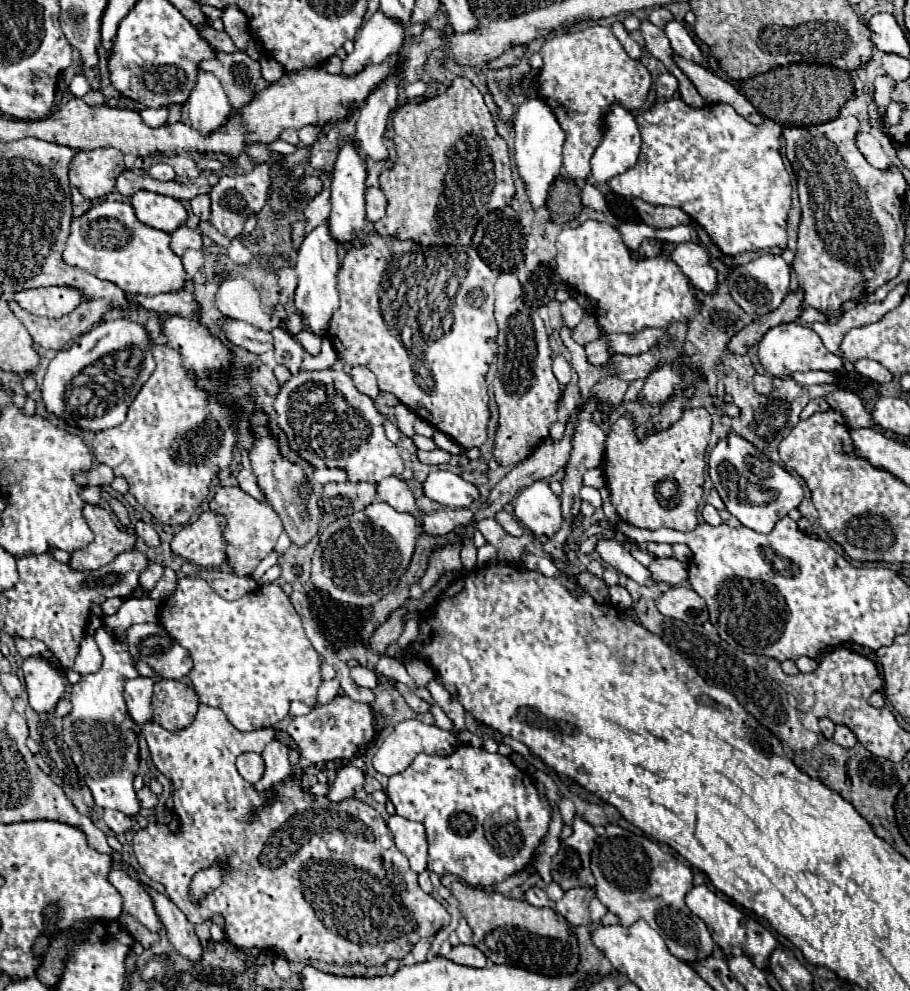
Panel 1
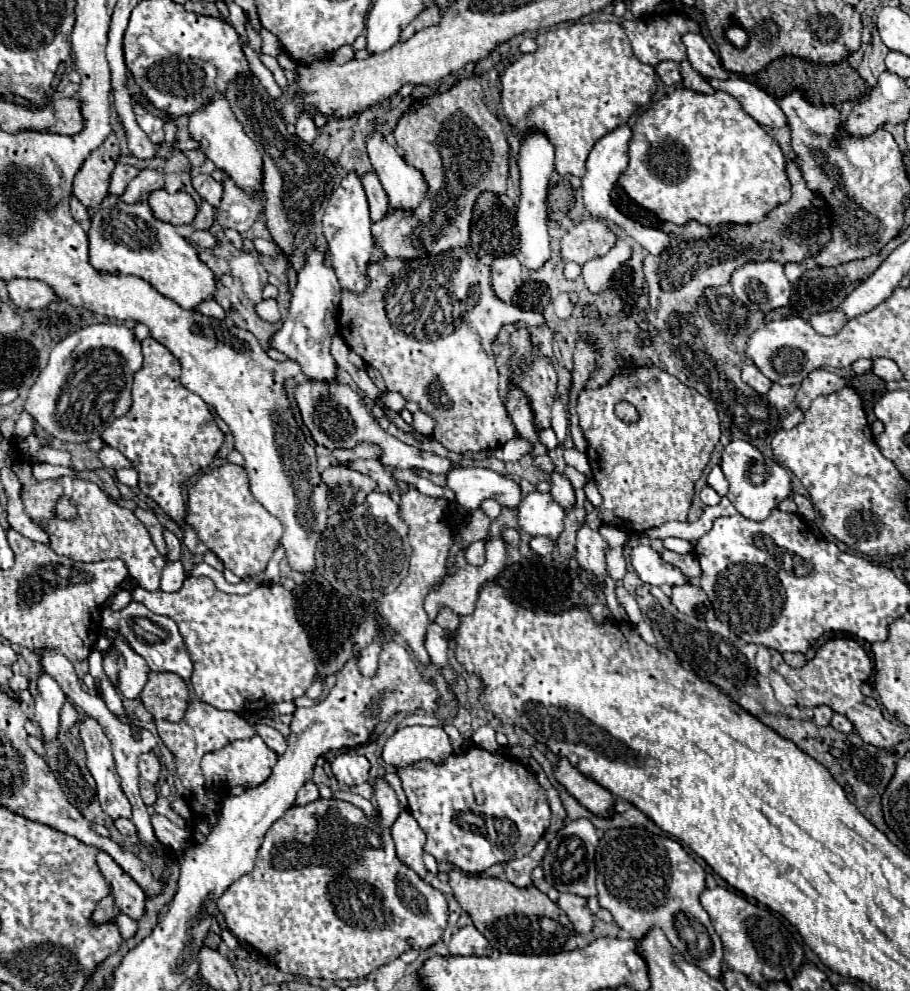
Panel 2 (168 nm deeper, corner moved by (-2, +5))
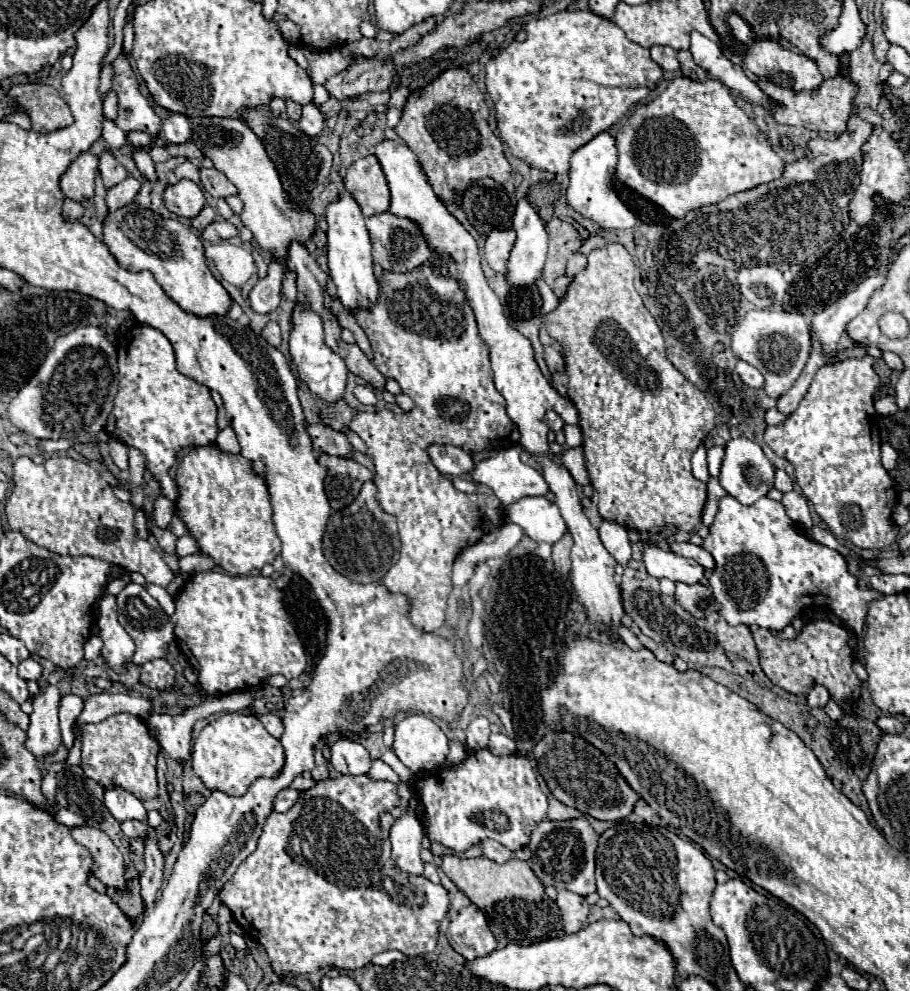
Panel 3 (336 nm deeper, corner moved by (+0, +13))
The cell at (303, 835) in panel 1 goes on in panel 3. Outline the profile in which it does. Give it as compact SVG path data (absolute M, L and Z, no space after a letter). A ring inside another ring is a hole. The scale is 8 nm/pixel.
M342 775L336 779L328 779L328 781L320 781L316 783L312 789L304 791L300 795L300 799L294 803L294 807L286 813L272 813L266 819L264 831L258 839L258 847L256 851L236 869L234 877L220 889L218 897L220 901L232 911L234 921L248 933L252 933L252 937L264 945L270 961L272 961L272 969L276 975L306 975L306 973L316 973L318 969L326 969L326 967L336 967L336 969L344 969L344 971L354 971L360 969L364 965L368 965L372 961L374 955L390 951L390 949L398 949L408 957L414 955L424 955L430 953L436 947L436 939L438 939L438 927L448 911L450 899L448 899L448 891L442 885L434 885L432 881L428 881L426 877L412 877L410 873L404 873L392 859L390 859L390 841L388 841L388 831L382 831L380 827L380 813L390 811L392 807L398 807L398 793L396 793L396 785L390 781L372 781L368 775Z

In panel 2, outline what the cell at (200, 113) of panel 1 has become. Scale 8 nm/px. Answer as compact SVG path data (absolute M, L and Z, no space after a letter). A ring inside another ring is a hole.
M214 97L214 101L210 101L210 105L198 109L198 113L192 113L188 129L190 129L192 139L204 151L204 155L220 171L224 171L236 183L236 187L240 187L248 195L262 191L262 153L258 151L254 141L242 131L242 125L238 125L238 121L224 97Z

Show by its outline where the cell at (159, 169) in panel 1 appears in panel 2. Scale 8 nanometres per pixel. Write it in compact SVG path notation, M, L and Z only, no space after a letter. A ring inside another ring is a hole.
M144 169L134 177L126 191L120 195L122 203L144 203L152 191L158 191L164 187L164 173L154 169Z

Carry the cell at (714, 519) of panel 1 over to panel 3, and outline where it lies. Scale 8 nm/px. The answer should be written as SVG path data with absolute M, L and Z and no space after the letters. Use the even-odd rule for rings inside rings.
M700 445L694 451L694 457L692 457L692 473L702 483L708 483L710 481L710 473L706 469L706 449L704 449L704 445Z

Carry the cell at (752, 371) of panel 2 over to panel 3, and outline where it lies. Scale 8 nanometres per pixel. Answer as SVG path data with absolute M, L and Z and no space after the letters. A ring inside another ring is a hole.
M738 361L736 373L742 377L742 381L744 381L748 387L764 387L764 377L762 377L762 373L760 373L756 367L748 365L746 361Z

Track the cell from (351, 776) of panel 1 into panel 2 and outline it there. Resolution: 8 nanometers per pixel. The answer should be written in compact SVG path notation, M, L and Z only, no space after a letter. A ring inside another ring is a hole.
M354 751L342 753L332 761L332 773L340 785L352 787L352 785L362 785L368 781L368 771L370 763L364 755L358 755Z

